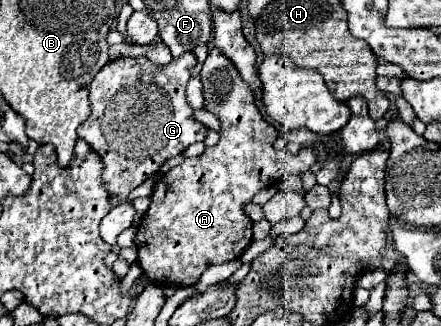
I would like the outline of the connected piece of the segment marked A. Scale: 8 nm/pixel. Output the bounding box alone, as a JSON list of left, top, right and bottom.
[136,50,318,288]

